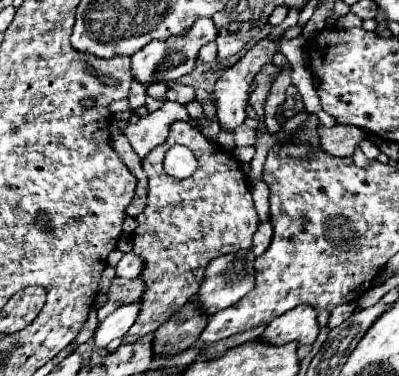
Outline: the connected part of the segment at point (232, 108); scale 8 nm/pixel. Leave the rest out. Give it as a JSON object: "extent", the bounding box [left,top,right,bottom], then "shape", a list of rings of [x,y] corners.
{"extent":[214,26,300,130],"shape":[[[294,26],[294,28],[288,28],[280,38],[262,38],[260,42],[256,42],[234,66],[226,68],[222,72],[222,76],[218,78],[216,86],[214,86],[214,98],[216,98],[216,116],[220,120],[220,126],[226,128],[226,130],[234,130],[236,126],[240,126],[246,118],[246,106],[248,106],[248,94],[250,94],[250,84],[254,80],[254,76],[258,74],[258,70],[272,60],[272,56],[278,52],[278,44],[286,38],[286,40],[292,40],[292,38],[298,38],[300,36],[300,28]]]}

